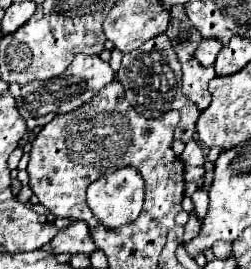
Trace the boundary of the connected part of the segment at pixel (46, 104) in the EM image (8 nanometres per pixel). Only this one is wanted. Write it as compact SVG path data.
M77 54L75 60L71 62L71 66L63 74L59 74L47 82L33 82L33 84L23 86L21 96L17 98L17 110L25 118L27 128L33 130L35 126L45 126L49 122L49 118L55 114L71 112L77 106L83 106L85 102L89 102L99 90L103 90L113 80L115 80L115 72L99 56Z

